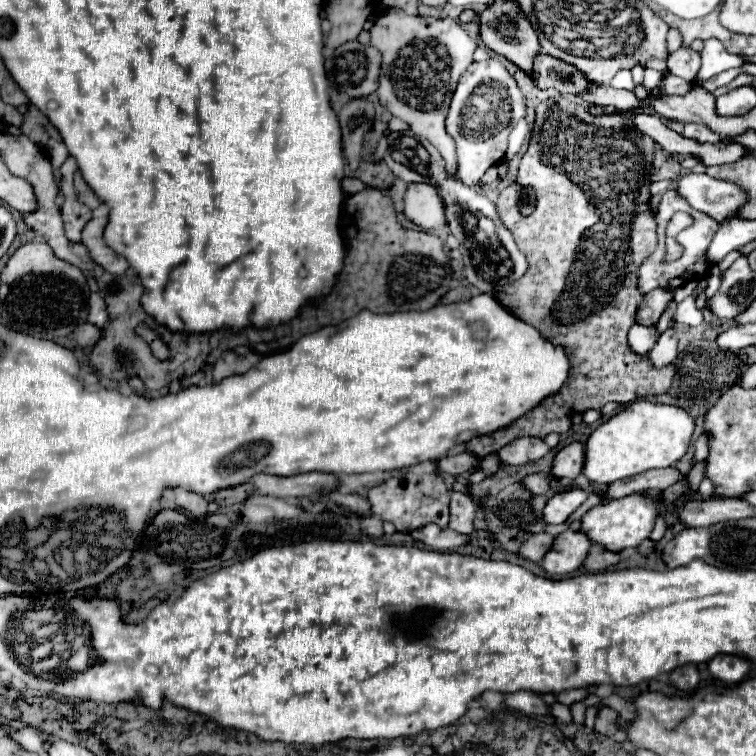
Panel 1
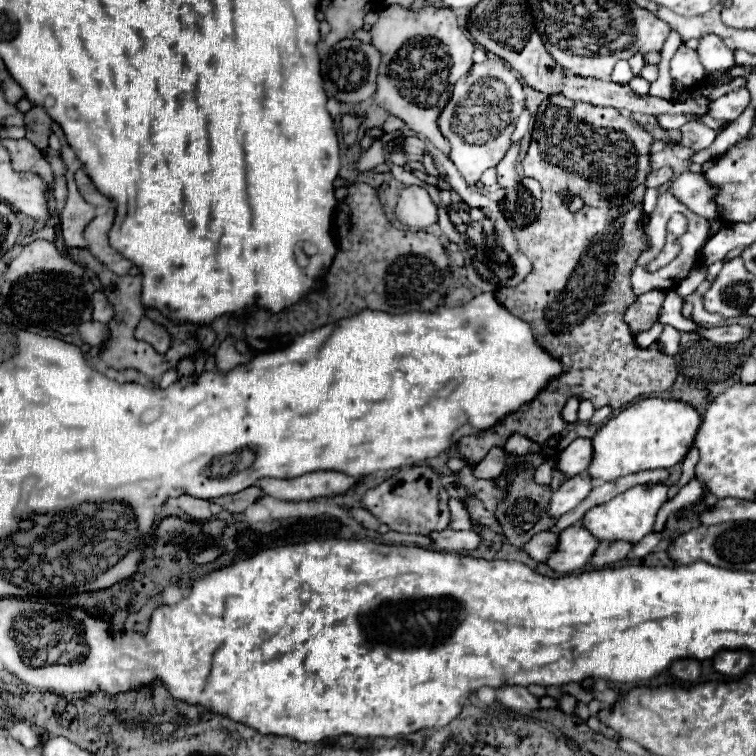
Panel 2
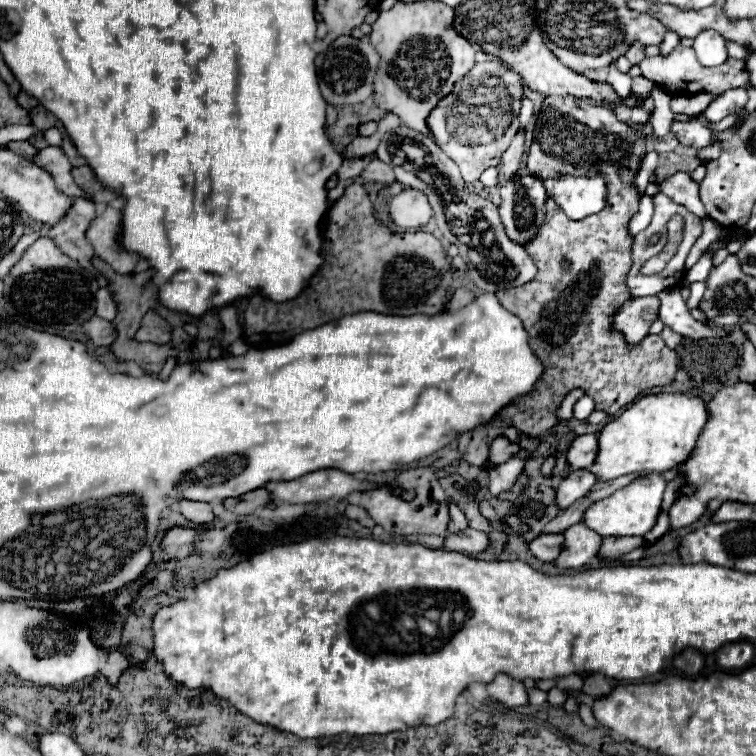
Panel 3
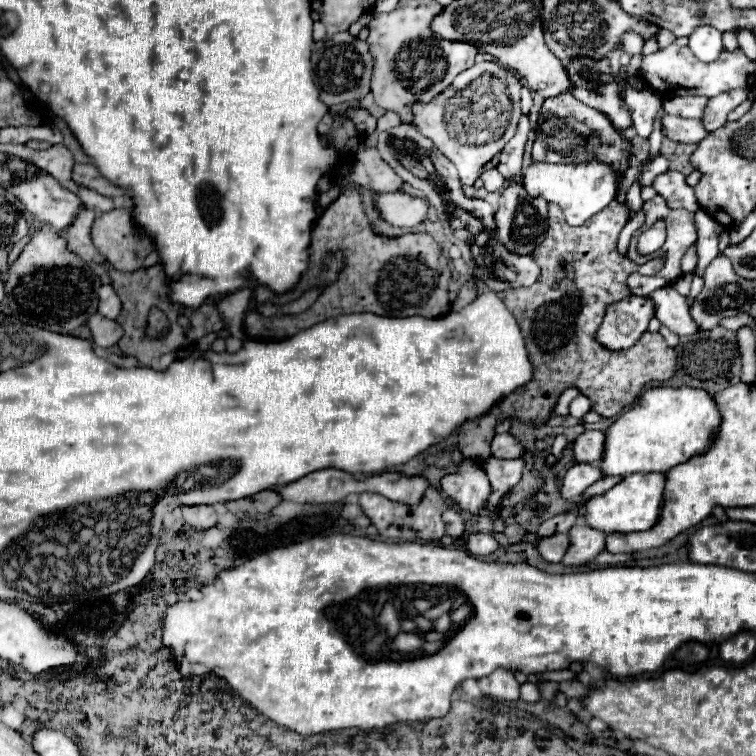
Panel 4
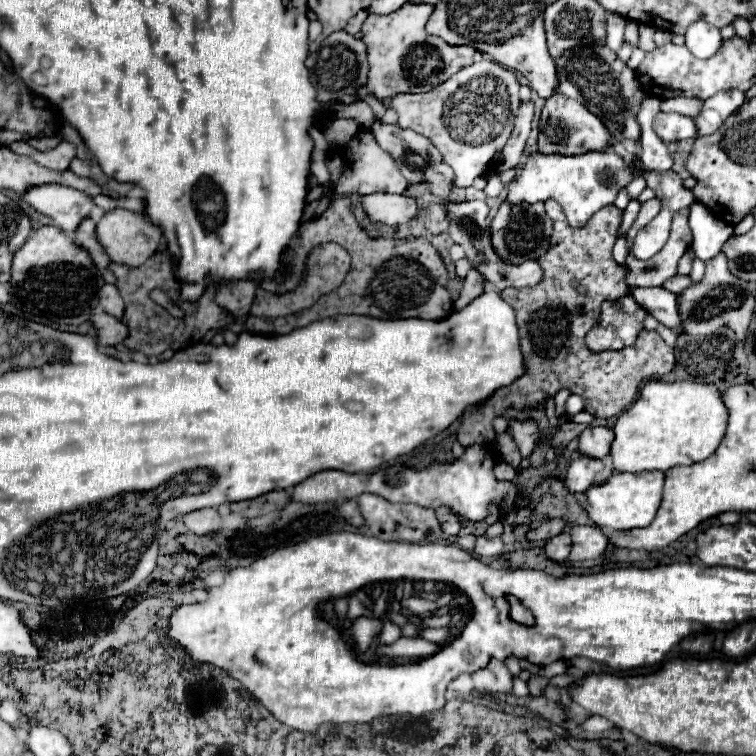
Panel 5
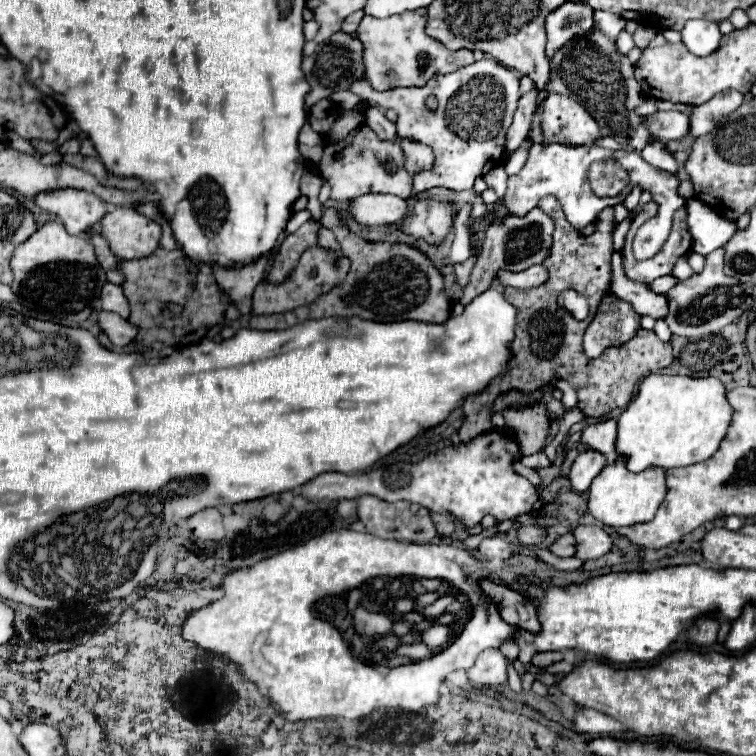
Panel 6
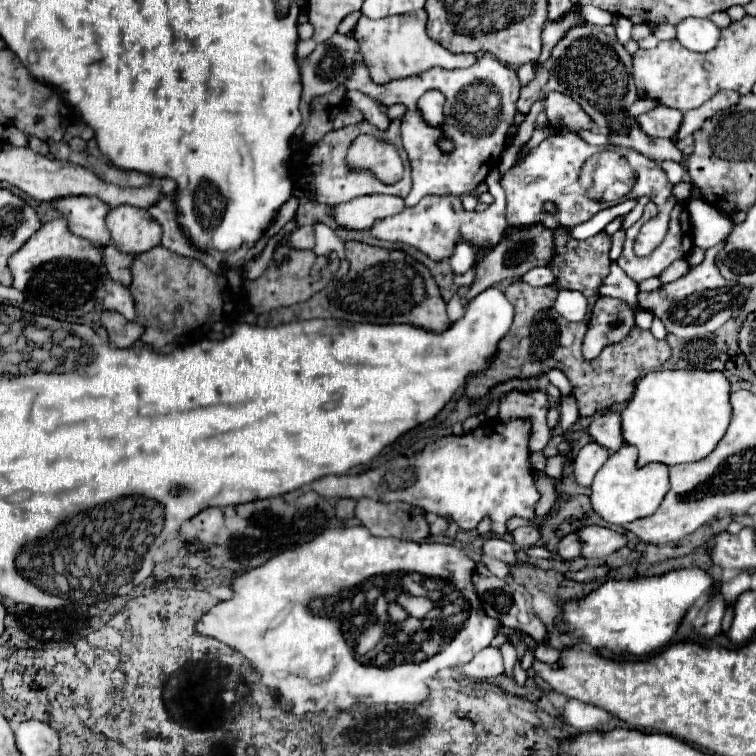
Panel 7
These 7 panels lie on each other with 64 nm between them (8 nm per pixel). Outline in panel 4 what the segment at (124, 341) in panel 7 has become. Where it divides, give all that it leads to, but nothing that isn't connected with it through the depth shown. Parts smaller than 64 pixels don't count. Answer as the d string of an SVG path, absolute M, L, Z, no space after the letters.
M100 314L90 316L90 320L86 322L86 326L90 328L96 346L108 348L108 346L114 346L114 344L122 338L122 328L120 328L120 324L114 322L114 320L108 320L108 318L100 316Z

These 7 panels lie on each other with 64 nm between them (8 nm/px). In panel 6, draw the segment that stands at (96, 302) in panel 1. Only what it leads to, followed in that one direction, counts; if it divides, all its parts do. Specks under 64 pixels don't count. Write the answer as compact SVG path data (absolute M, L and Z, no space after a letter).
M104 284L100 300L102 300L102 310L106 310L106 312L114 312L122 318L126 318L130 314L128 300L122 294L122 288L116 286L116 284Z

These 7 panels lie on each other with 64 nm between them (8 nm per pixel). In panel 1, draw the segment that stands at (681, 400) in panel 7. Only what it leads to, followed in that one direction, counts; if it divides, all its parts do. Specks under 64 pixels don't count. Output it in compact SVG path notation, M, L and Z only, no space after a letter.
M634 402L630 408L598 426L586 440L586 446L572 442L564 450L560 450L554 456L550 474L564 480L576 480L580 474L584 474L590 482L610 484L648 470L668 468L686 454L694 426L694 418L690 418L690 414L676 406Z

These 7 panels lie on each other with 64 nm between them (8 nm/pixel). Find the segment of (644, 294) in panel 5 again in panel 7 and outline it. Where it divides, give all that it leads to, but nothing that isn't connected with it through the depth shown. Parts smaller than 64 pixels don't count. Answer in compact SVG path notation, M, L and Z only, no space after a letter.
M618 262L612 264L610 274L606 276L606 280L600 286L602 296L620 298L620 300L628 302L634 312L642 312L642 308L638 306L638 292L640 292L638 284L624 274L624 270L618 266Z

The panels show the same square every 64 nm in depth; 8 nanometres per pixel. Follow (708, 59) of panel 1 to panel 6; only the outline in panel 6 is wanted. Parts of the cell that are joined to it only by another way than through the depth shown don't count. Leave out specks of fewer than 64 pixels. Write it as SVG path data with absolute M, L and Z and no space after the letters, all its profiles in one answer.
M690 20L682 30L682 42L692 54L698 54L698 56L712 54L718 48L720 38L722 34L718 26L706 20Z

